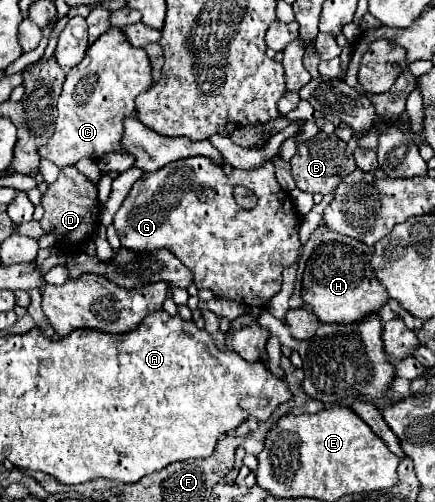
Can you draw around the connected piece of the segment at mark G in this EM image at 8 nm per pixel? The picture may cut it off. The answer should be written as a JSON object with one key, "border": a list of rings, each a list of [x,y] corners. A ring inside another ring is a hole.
{"border":[[[191,156],[167,164],[157,172],[143,172],[113,220],[123,248],[135,252],[169,248],[193,272],[197,288],[209,288],[217,298],[261,308],[267,306],[267,302],[279,292],[283,268],[289,268],[297,262],[301,250],[299,224],[299,214],[295,212],[295,204],[289,192],[285,192],[277,184],[273,162],[265,162],[257,170],[225,174],[223,166],[213,166],[213,160],[205,156]],[[235,184],[241,184],[255,192],[257,206],[253,210],[243,210],[237,206],[237,202],[233,200]]]}

